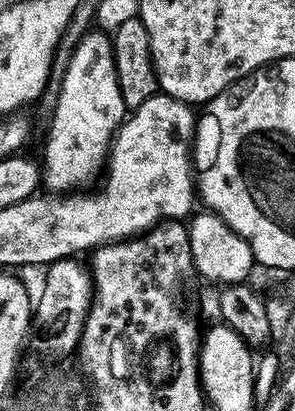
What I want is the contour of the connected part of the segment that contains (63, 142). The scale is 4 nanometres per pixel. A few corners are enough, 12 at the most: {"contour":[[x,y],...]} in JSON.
{"contour":[[107,33],[60,78],[42,186],[76,192],[105,169],[126,117]]}

